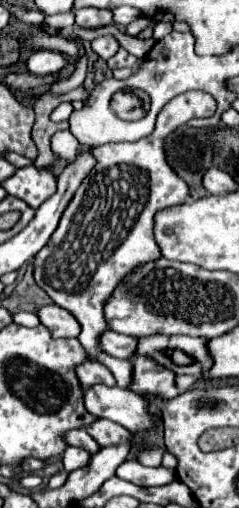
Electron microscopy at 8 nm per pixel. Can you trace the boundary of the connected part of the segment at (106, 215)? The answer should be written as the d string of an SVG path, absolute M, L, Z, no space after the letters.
M185 92L167 102L157 116L151 136L137 142L111 142L93 148L97 166L83 180L73 200L65 208L51 240L35 254L33 272L39 288L61 308L69 310L81 324L79 342L95 362L107 366L119 388L133 382L133 364L107 356L99 348L99 336L109 330L103 306L119 282L139 264L161 258L153 238L153 216L159 210L179 206L189 198L189 186L167 164L165 138L191 118L211 116L215 112L213 96L205 92Z

